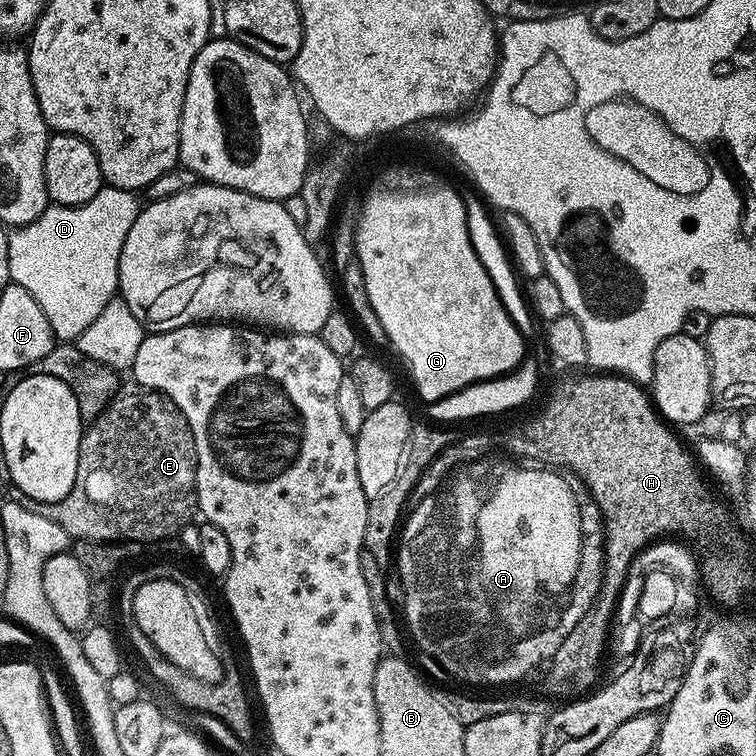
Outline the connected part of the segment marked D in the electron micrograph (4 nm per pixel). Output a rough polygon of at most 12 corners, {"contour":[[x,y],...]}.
{"contour":[[102,187],[8,234],[8,279],[75,342],[142,207]]}

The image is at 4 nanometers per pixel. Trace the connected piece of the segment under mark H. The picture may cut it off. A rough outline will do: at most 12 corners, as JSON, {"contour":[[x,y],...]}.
{"contour":[[592,374],[532,436],[604,515],[596,609],[543,677],[597,687],[631,563],[740,532],[649,393]]}

